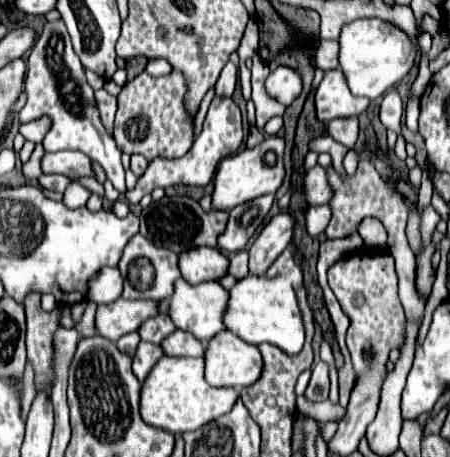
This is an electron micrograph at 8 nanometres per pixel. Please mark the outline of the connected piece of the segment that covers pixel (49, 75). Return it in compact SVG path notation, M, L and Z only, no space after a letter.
M47 21L45 27L41 29L39 39L35 41L35 47L31 49L27 59L25 93L27 93L27 103L19 111L21 123L39 119L43 115L49 115L53 119L53 127L43 139L45 151L59 151L59 149L83 151L87 157L91 157L105 169L107 179L123 195L123 191L127 189L125 189L125 169L121 163L121 151L115 147L113 137L107 135L107 131L103 131L101 127L99 111L93 99L93 89L85 79L83 65L73 51L63 21Z

